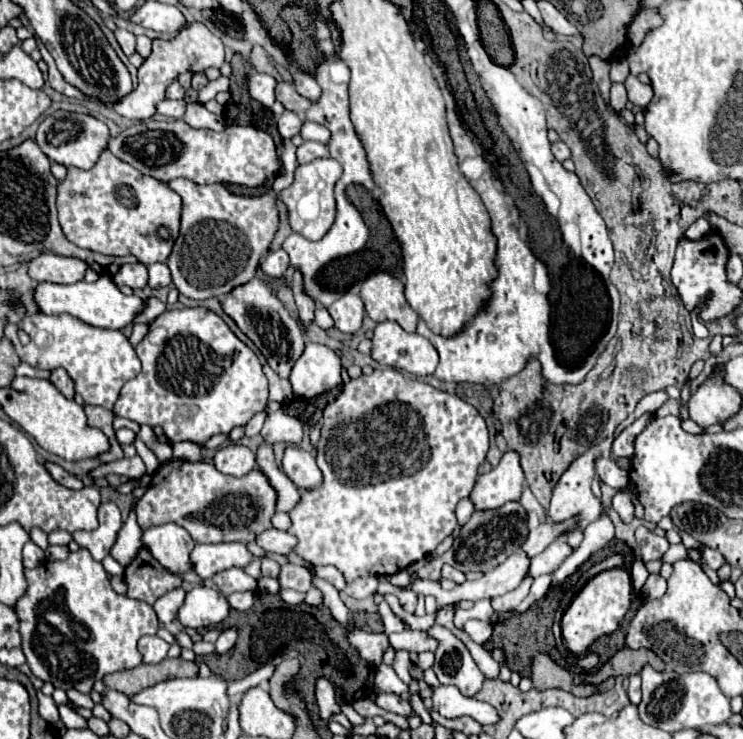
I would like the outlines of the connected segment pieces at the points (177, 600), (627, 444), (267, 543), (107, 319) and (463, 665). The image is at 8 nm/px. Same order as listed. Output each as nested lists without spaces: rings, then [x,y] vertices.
[[[179,587],[179,589],[173,589],[173,591],[165,593],[165,595],[161,595],[155,601],[153,609],[155,609],[155,613],[157,613],[157,617],[159,617],[159,621],[163,625],[165,623],[171,623],[177,617],[177,609],[181,607],[183,599],[185,599],[185,591]]]
[[[639,417],[637,421],[633,421],[629,427],[625,427],[612,443],[612,457],[627,457],[631,458],[634,454],[635,437],[643,431],[643,427],[647,425],[647,417]]]
[[[269,529],[263,531],[257,537],[257,545],[263,547],[267,553],[279,553],[279,555],[289,555],[293,553],[295,545],[297,545],[297,537],[285,531],[277,531],[277,529]]]
[[[101,275],[95,283],[73,283],[73,285],[55,285],[55,283],[39,283],[35,289],[35,303],[45,315],[61,315],[69,313],[93,327],[105,329],[121,329],[133,321],[133,315],[143,309],[143,301],[137,295],[123,295],[111,277]]]
[[[433,625],[429,629],[429,635],[439,641],[433,665],[437,679],[443,685],[455,685],[465,697],[473,697],[475,693],[479,693],[485,675],[479,671],[465,645],[441,625]]]

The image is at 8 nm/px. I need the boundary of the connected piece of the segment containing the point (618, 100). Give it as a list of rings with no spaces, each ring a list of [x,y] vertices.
[[[613,83],[610,89],[610,105],[617,111],[628,124],[635,123],[634,113],[627,110],[625,105],[628,101],[627,92],[623,83]]]

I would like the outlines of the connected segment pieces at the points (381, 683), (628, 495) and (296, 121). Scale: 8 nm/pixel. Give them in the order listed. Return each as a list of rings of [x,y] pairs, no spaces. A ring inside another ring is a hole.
[[[381,664],[376,667],[374,679],[374,692],[388,692],[401,695],[409,691],[409,687],[395,675],[395,671],[389,665]]]
[[[627,487],[625,491],[619,491],[613,497],[613,509],[619,513],[619,517],[623,521],[631,521],[633,519],[633,503],[631,503],[633,499],[635,499],[633,487]]]
[[[285,111],[285,113],[279,117],[279,121],[277,121],[277,129],[279,129],[281,139],[291,139],[291,137],[299,135],[301,125],[303,125],[303,121],[299,119],[299,115],[295,115],[295,113],[291,113],[291,111]]]

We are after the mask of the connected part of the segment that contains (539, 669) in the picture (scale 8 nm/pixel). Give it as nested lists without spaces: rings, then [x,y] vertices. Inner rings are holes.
[[[537,653],[535,659],[533,659],[533,667],[531,667],[531,681],[533,681],[533,687],[543,691],[543,689],[551,689],[551,687],[557,687],[557,689],[565,689],[565,691],[571,691],[573,689],[573,677],[567,669],[559,667],[549,655],[545,653]]]

